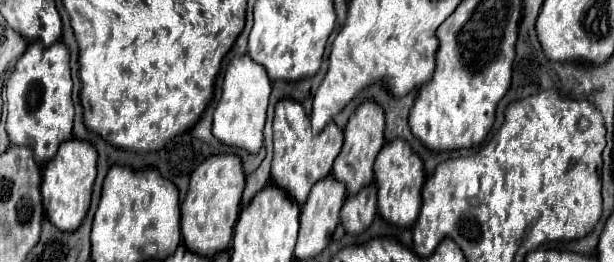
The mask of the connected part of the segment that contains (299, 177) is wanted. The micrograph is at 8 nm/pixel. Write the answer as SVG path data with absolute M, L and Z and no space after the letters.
M285 98L279 100L279 104L275 106L273 144L275 144L275 156L271 164L271 178L279 188L287 190L299 202L299 206L303 206L311 192L311 184L331 174L335 156L343 146L343 132L341 128L337 128L337 124L327 124L323 132L313 134L311 122L303 106L295 100Z

